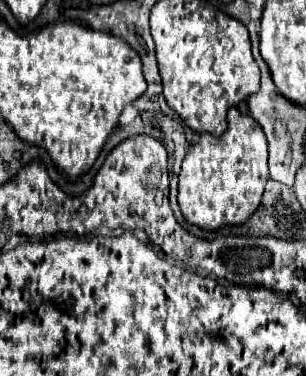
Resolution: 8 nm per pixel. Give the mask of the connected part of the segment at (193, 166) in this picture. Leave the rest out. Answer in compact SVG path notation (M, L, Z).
M231 107L227 113L227 131L219 137L201 135L199 143L189 149L183 159L179 173L179 207L183 217L201 229L219 229L223 225L245 223L257 209L265 183L267 183L267 141L261 125L253 117L241 113L237 107Z

